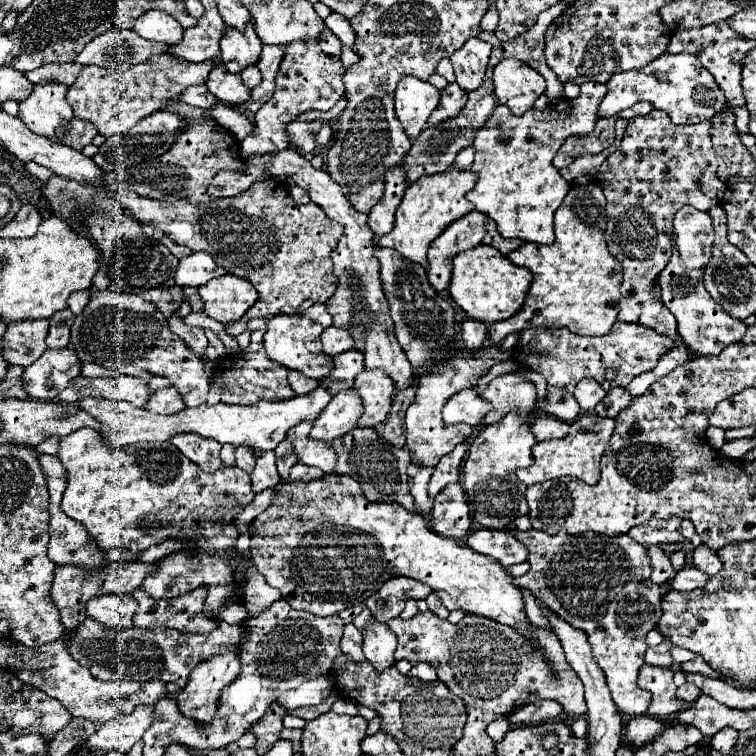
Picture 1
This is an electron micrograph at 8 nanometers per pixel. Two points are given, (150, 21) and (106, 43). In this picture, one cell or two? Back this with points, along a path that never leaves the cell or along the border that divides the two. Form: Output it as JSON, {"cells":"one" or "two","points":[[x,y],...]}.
{"cells":"two","points":[[133,29],[137,34],[139,34],[140,37],[155,42],[162,42],[168,44],[171,47]]}

